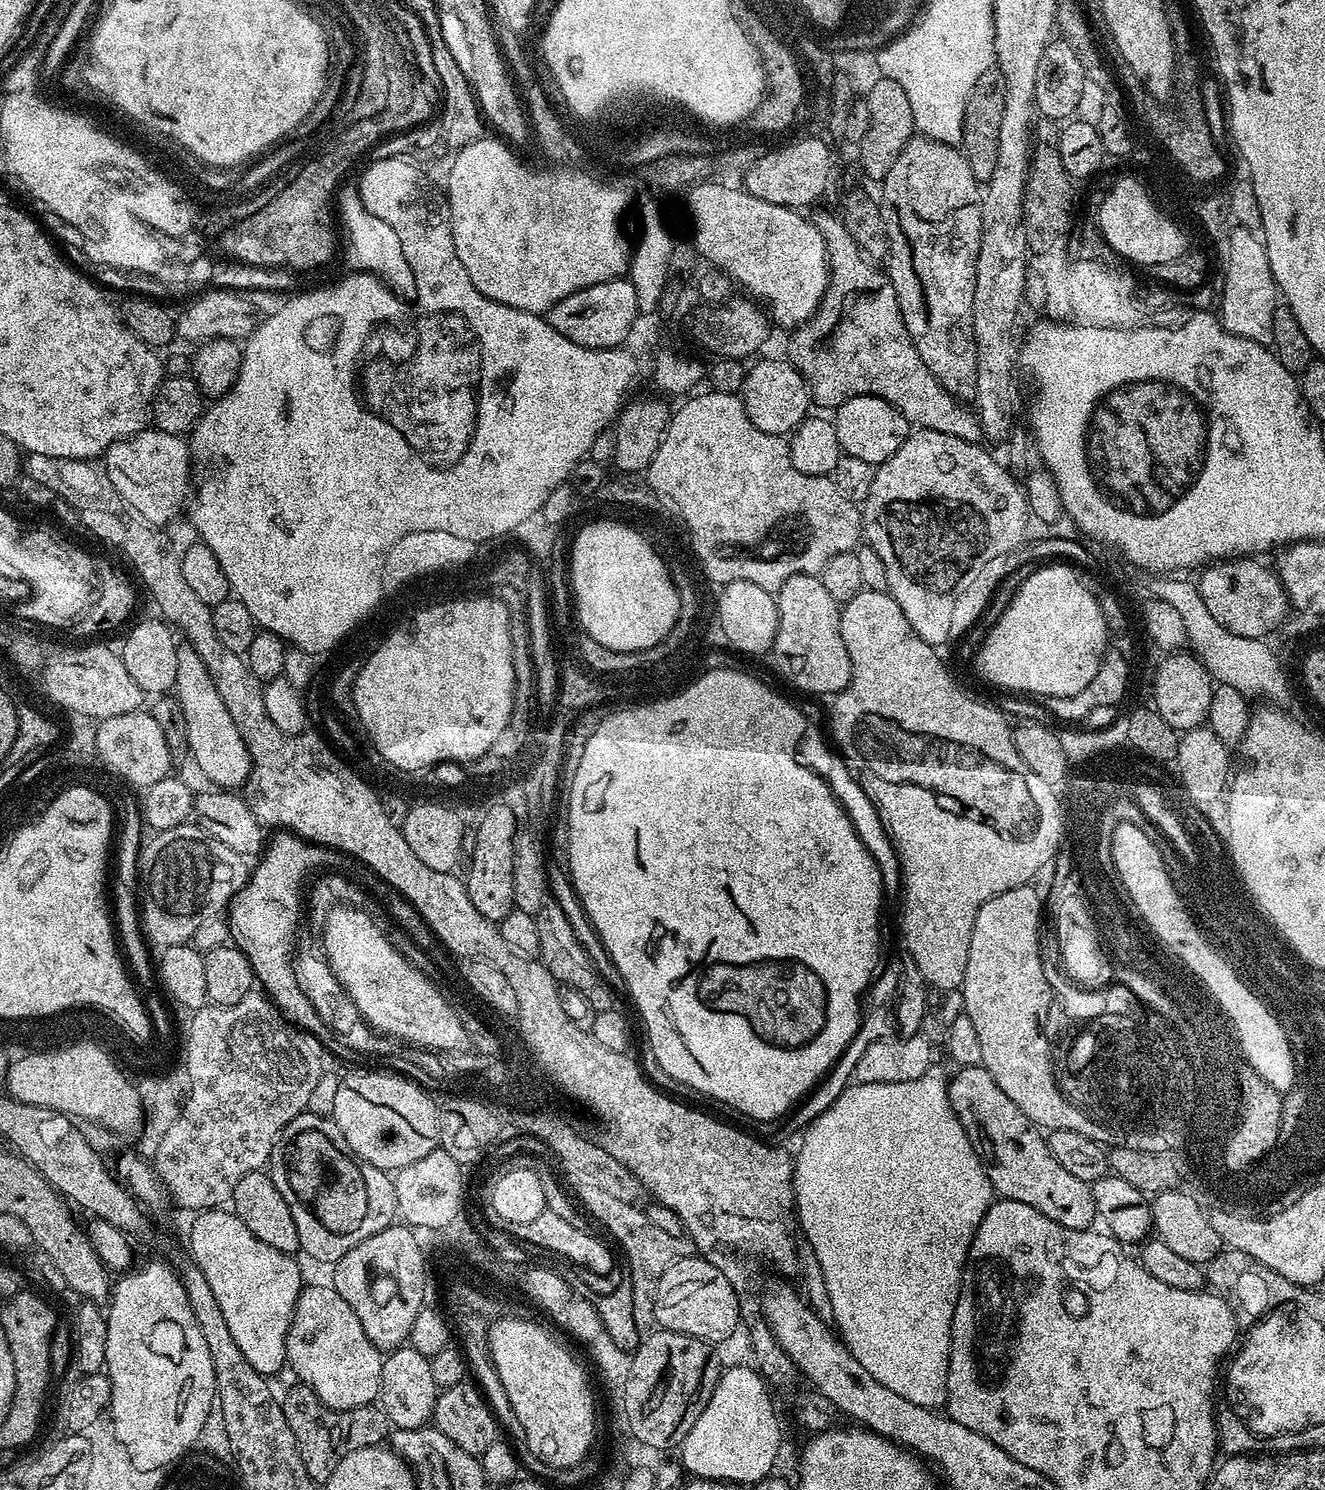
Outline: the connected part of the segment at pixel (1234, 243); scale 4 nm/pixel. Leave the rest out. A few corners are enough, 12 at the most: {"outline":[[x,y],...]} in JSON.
{"outline":[[1257,233],[1226,239],[1218,319],[1271,345],[1278,296]]}

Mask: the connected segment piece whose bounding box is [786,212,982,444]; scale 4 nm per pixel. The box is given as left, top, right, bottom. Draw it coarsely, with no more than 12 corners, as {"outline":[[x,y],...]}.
{"outline":[[839,215],[820,309],[786,353],[811,403],[877,396],[971,444],[976,412],[930,374],[887,272]]}

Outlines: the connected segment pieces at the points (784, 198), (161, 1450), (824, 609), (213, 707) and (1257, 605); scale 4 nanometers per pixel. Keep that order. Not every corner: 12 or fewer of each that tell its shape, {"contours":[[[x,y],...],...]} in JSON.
{"contours":[[[804,143],[743,173],[744,191],[797,210],[841,191],[839,159]],[[171,1264],[121,1275],[104,1368],[136,1464],[175,1465],[218,1400]],[[819,575],[786,578],[770,656],[804,692],[852,677],[841,605]],[[184,642],[174,697],[191,763],[220,790],[252,769],[218,686]],[[1256,558],[1212,562],[1202,602],[1230,634],[1285,623],[1288,596]]]}

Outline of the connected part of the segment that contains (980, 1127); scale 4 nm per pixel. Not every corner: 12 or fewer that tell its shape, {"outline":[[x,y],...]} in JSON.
{"outline":[[984,1067],[948,1080],[993,1193],[1070,1230],[1098,1220],[1092,1185],[1050,1154]]}

